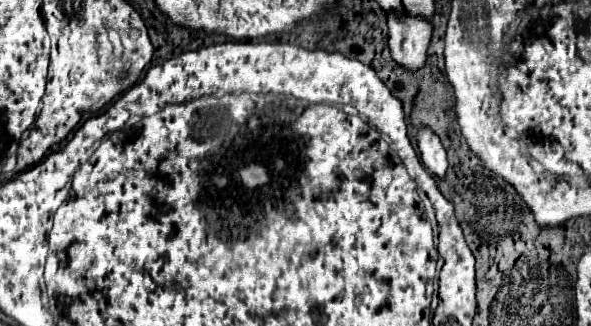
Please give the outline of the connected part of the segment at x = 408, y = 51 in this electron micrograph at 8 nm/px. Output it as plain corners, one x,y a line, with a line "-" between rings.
417,17
389,19
389,49
391,59
403,69
415,73
425,67
427,47
431,41
431,23

